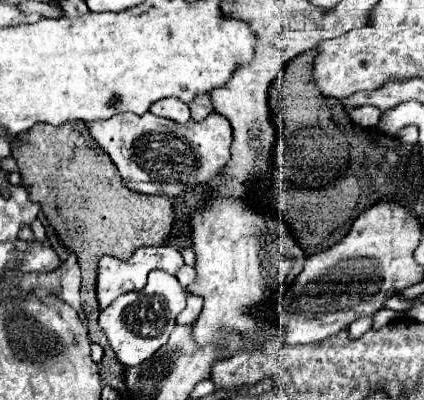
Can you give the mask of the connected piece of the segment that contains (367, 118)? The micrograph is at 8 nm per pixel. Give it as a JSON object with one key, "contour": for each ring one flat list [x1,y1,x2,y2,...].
{"contour":[[359,106,359,108,355,108,355,110,349,112,349,118,351,118,355,124,363,126,363,128,373,128,373,126,377,126,379,116,381,116,381,110,379,110,377,106]]}

